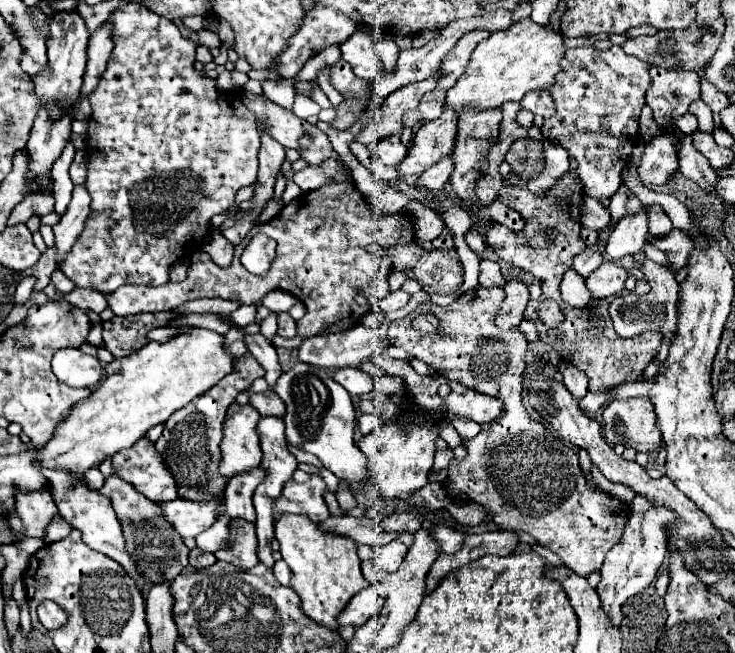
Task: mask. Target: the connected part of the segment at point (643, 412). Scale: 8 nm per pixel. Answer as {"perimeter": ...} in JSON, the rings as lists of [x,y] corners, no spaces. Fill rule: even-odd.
{"perimeter":[[[642,397],[610,401],[604,407],[602,437],[622,447],[632,447],[642,453],[658,451],[662,445],[662,433],[656,425],[656,413],[652,401]]]}

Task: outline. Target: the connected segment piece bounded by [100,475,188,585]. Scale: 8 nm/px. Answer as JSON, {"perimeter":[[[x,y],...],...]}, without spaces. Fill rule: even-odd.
{"perimeter":[[[112,475],[110,479],[104,481],[100,493],[110,499],[110,503],[118,515],[118,521],[122,523],[126,551],[134,557],[136,569],[148,585],[166,583],[166,575],[176,577],[178,573],[182,573],[186,569],[188,547],[184,545],[184,541],[176,533],[176,529],[170,525],[170,521],[166,521],[160,505],[142,497],[142,493],[138,493],[132,485],[126,485],[126,481],[122,481],[116,475]]]}

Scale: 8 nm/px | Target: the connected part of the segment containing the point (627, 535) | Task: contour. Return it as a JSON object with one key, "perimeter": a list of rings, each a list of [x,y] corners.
{"perimeter":[[[650,509],[646,513],[632,513],[626,521],[626,529],[620,541],[606,555],[600,569],[600,583],[596,591],[600,595],[600,607],[610,617],[614,627],[620,627],[622,621],[622,603],[642,593],[654,579],[658,577],[658,569],[666,557],[666,541],[668,541],[668,525],[674,521],[674,513],[670,509]]]}

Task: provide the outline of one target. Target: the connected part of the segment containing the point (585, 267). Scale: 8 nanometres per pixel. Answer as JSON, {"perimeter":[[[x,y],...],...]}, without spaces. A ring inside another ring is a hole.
{"perimeter":[[[584,249],[582,253],[578,253],[572,261],[572,269],[576,273],[582,273],[584,277],[588,277],[594,269],[598,269],[602,265],[602,255],[594,249]]]}

